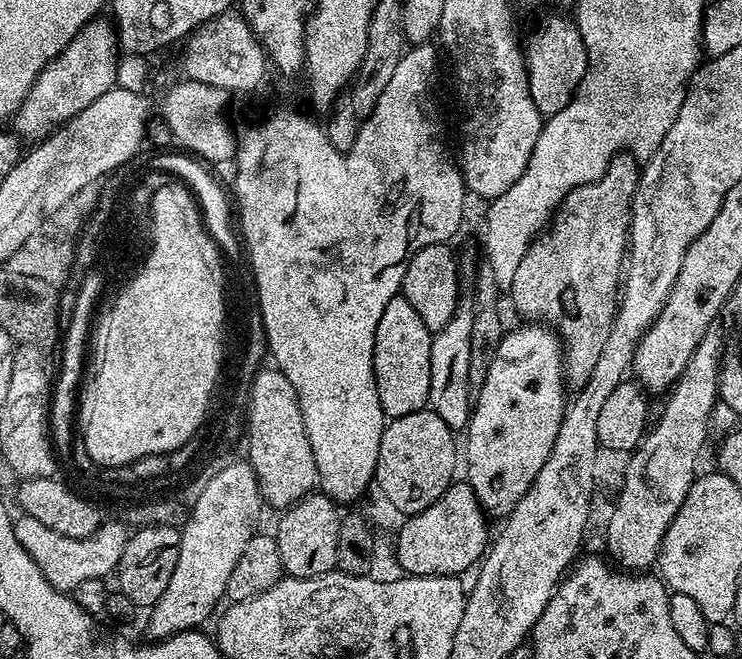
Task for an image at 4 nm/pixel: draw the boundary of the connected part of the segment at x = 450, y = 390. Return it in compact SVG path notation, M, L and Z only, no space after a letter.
M457 307L448 325L433 335L430 348L428 404L438 414L438 418L442 418L442 422L446 422L446 426L453 430L467 429L474 407L474 392L469 377L471 318L471 307Z

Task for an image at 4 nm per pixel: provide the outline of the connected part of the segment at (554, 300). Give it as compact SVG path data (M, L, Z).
M621 154L612 160L600 180L570 190L570 194L566 194L560 204L559 215L551 221L547 230L541 231L532 241L526 258L522 258L514 274L510 289L513 306L524 315L525 321L543 322L558 329L558 335L566 349L564 379L571 387L573 384L573 389L576 390L586 383L590 374L594 374L594 366L598 366L600 351L610 338L612 321L616 318L618 301L622 295L622 277L626 271L626 253L630 247L632 195L636 192L641 171L641 165L635 156Z

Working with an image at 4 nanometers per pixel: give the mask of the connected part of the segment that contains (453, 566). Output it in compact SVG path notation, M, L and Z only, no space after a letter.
M467 482L452 483L438 502L426 506L426 510L415 512L403 522L405 524L396 536L396 560L400 563L401 573L409 576L460 576L467 568L475 569L481 563L490 544L489 517Z

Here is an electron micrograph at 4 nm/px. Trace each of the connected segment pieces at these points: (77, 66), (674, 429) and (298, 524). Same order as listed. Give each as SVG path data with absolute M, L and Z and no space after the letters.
M97 18L88 23L90 30L94 30L94 40L92 36L83 36L82 33L73 38L66 46L66 50L62 50L62 54L58 54L55 59L48 63L40 72L38 78L32 83L31 90L27 97L20 104L19 110L12 118L14 123L13 131L25 141L40 140L48 135L56 126L61 127L68 123L81 113L90 103L96 101L104 93L108 93L111 88L117 85L116 76L119 64L118 41L117 34L114 31L113 25L104 18Z
M716 326L708 329L686 370L667 393L668 401L660 421L651 425L639 448L627 457L624 485L608 516L607 555L621 569L648 570L651 564L653 567L657 563L668 527L674 522L682 502L686 502L686 494L698 475L696 459L708 440L712 410L720 395L720 370L725 349L724 336L718 329Z
M309 494L292 507L283 509L281 516L284 517L274 529L274 535L285 573L298 578L314 578L333 571L338 558L338 534L342 519L336 501L323 494Z

